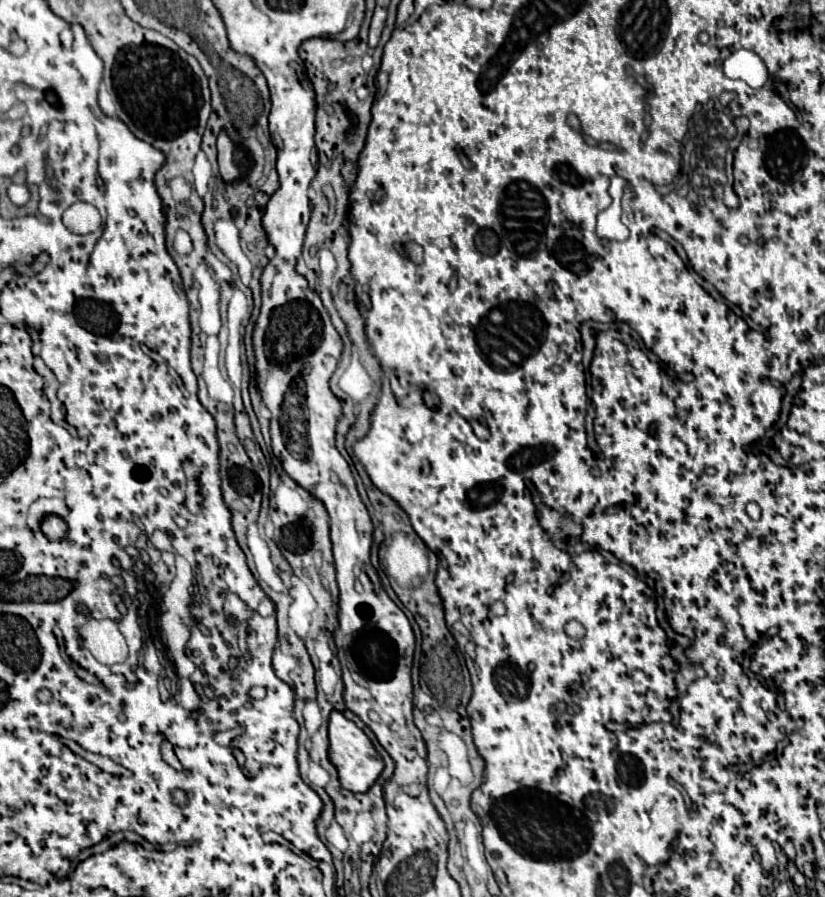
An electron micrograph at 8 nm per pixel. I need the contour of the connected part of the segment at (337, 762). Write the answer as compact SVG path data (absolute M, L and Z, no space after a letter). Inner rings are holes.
M333 711L331 719L329 719L329 757L333 761L333 765L339 771L339 781L343 789L349 789L353 793L367 793L375 781L379 779L379 775L383 773L383 759L377 753L377 749L373 747L373 743L369 741L369 737L347 717L343 717L343 713Z

